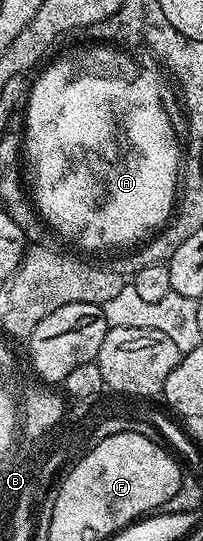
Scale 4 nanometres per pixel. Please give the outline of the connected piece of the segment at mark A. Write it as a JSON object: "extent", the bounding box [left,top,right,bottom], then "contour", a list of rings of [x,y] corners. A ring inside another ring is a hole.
{"extent":[23,44,174,250],"contour":[[[87,44],[82,50],[73,50],[70,54],[63,55],[58,62],[47,66],[40,71],[42,74],[38,76],[37,83],[28,91],[27,105],[24,107],[25,122],[23,121],[23,150],[27,155],[28,165],[29,162],[33,165],[31,197],[37,213],[41,215],[41,221],[57,235],[58,239],[65,241],[66,238],[67,241],[74,242],[85,250],[111,250],[123,246],[133,248],[144,243],[145,231],[165,217],[165,211],[169,208],[170,194],[173,192],[174,144],[160,102],[157,101],[157,82],[154,76],[138,69],[121,54],[116,54],[112,50],[100,50],[93,44]]]}

